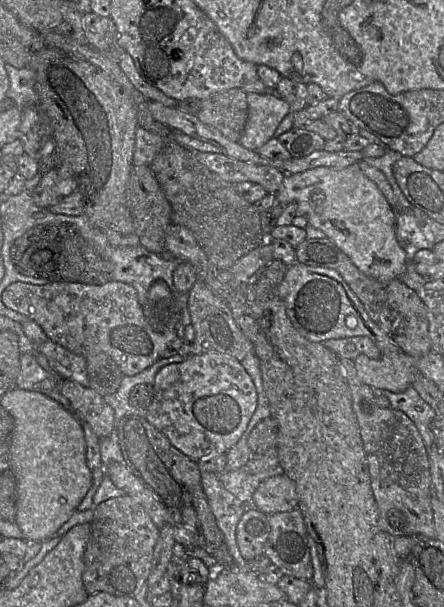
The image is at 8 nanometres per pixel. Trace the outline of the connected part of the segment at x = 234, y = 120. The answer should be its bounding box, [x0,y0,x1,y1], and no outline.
[195,88,248,142]

